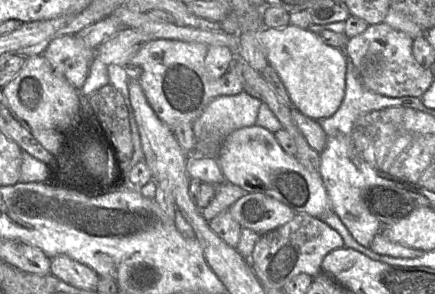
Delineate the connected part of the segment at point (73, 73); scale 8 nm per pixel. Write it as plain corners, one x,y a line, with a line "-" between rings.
77,33
67,34
51,41
42,55
55,70
81,90
97,57
97,47
88,45

